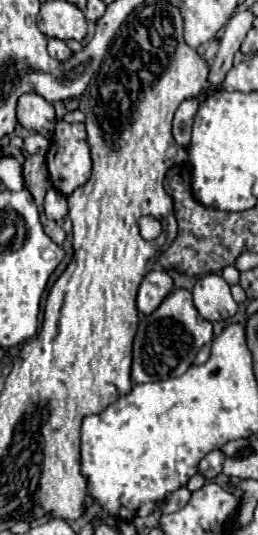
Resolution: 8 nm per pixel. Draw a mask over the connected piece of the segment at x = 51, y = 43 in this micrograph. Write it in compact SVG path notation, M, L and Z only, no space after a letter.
M48 39L48 53L50 53L50 57L54 57L58 61L66 61L72 55L68 45L60 39Z

